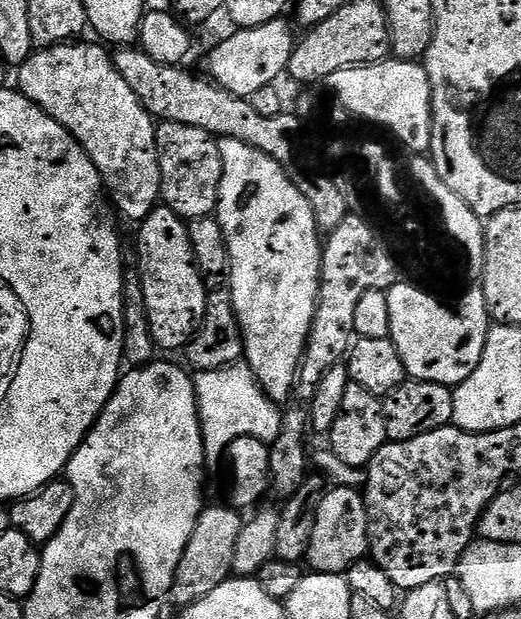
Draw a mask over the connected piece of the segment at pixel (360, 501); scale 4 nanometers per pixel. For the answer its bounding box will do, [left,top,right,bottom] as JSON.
[306,485,368,574]

